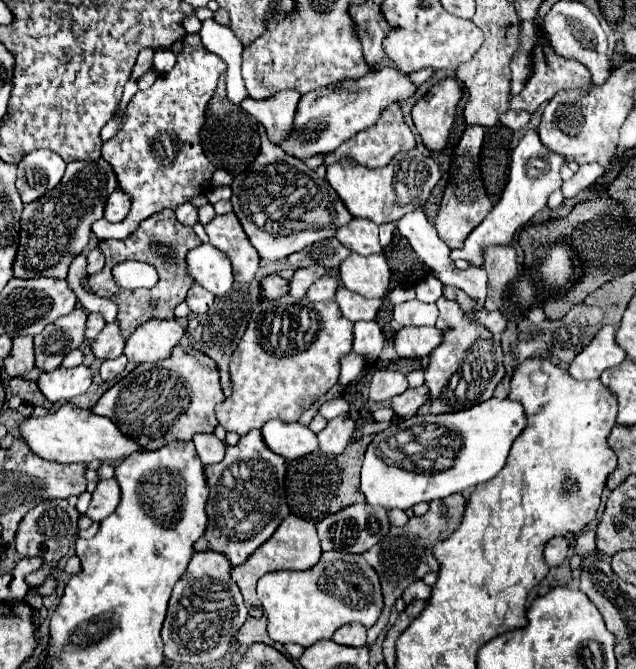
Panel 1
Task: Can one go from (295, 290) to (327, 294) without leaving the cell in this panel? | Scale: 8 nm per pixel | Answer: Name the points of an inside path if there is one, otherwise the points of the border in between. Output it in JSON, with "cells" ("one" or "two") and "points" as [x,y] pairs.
{"cells":"two","points":[[306,298],[308,288],[310,288],[310,286],[314,283],[314,280],[317,280],[318,278],[321,278],[322,276],[329,274],[337,276]]}

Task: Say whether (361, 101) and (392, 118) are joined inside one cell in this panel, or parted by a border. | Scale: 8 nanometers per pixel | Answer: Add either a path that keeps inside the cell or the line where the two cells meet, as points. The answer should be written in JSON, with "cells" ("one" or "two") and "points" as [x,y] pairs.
{"cells":"two","points":[[326,154],[334,152],[346,140],[352,139],[355,133],[371,128],[390,104],[402,104]]}

